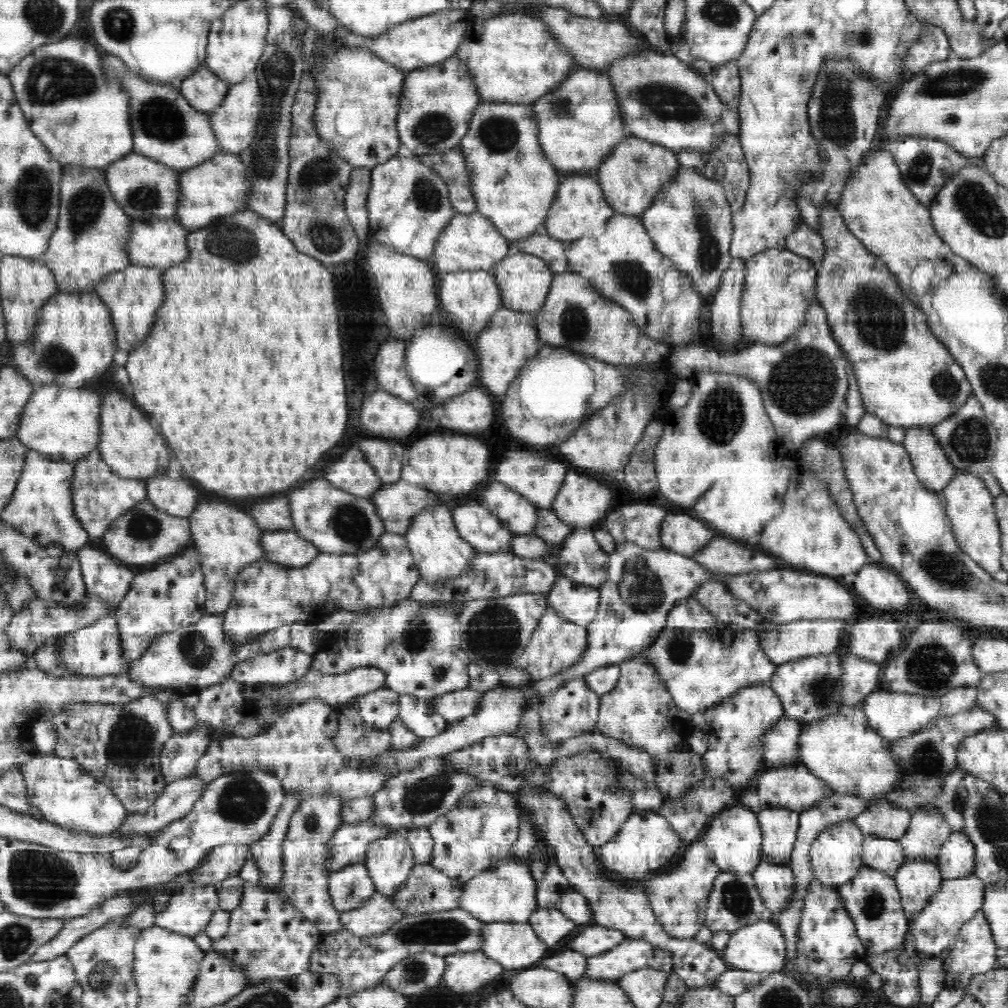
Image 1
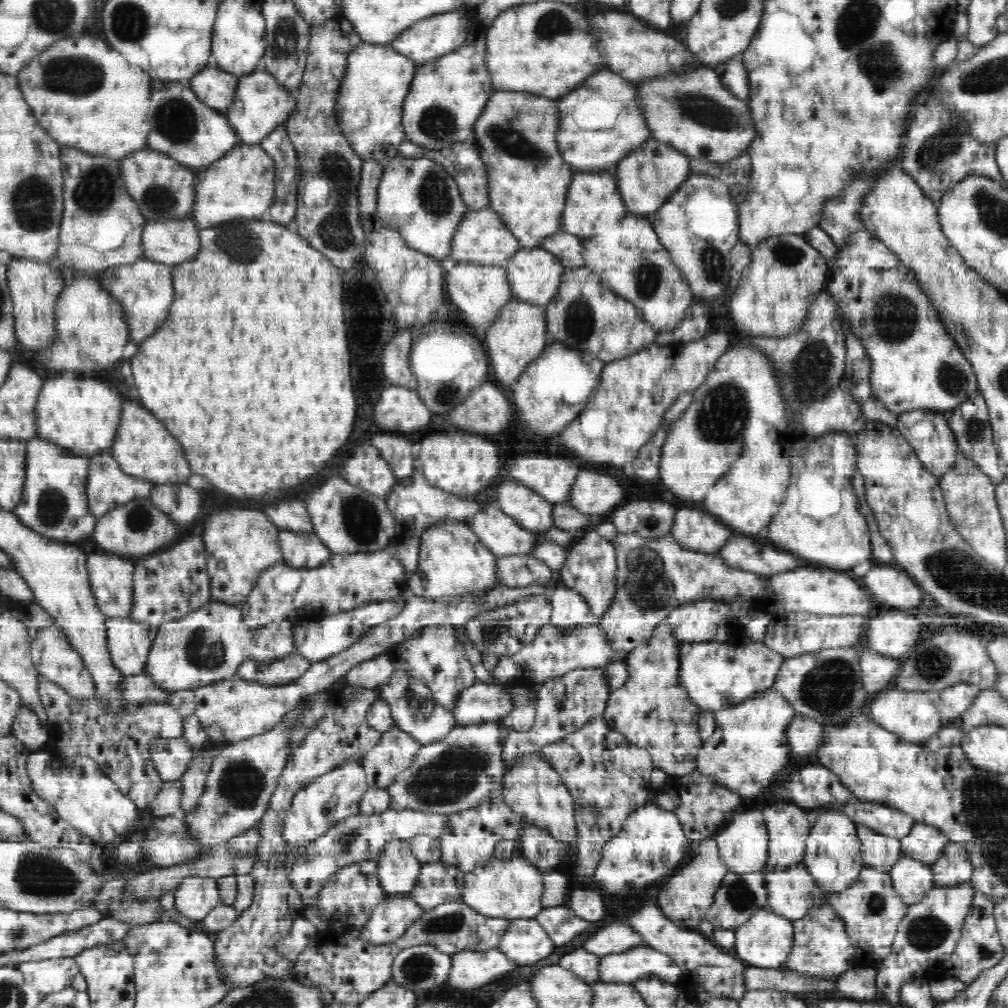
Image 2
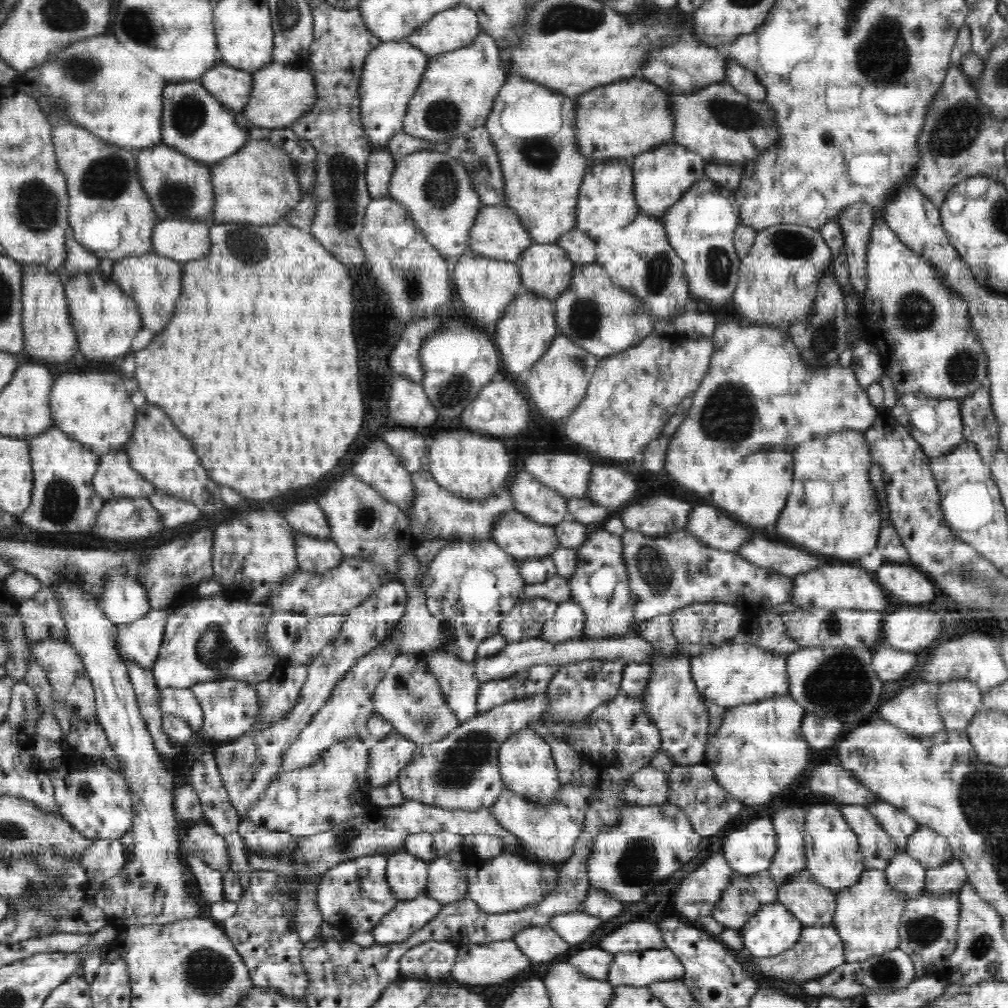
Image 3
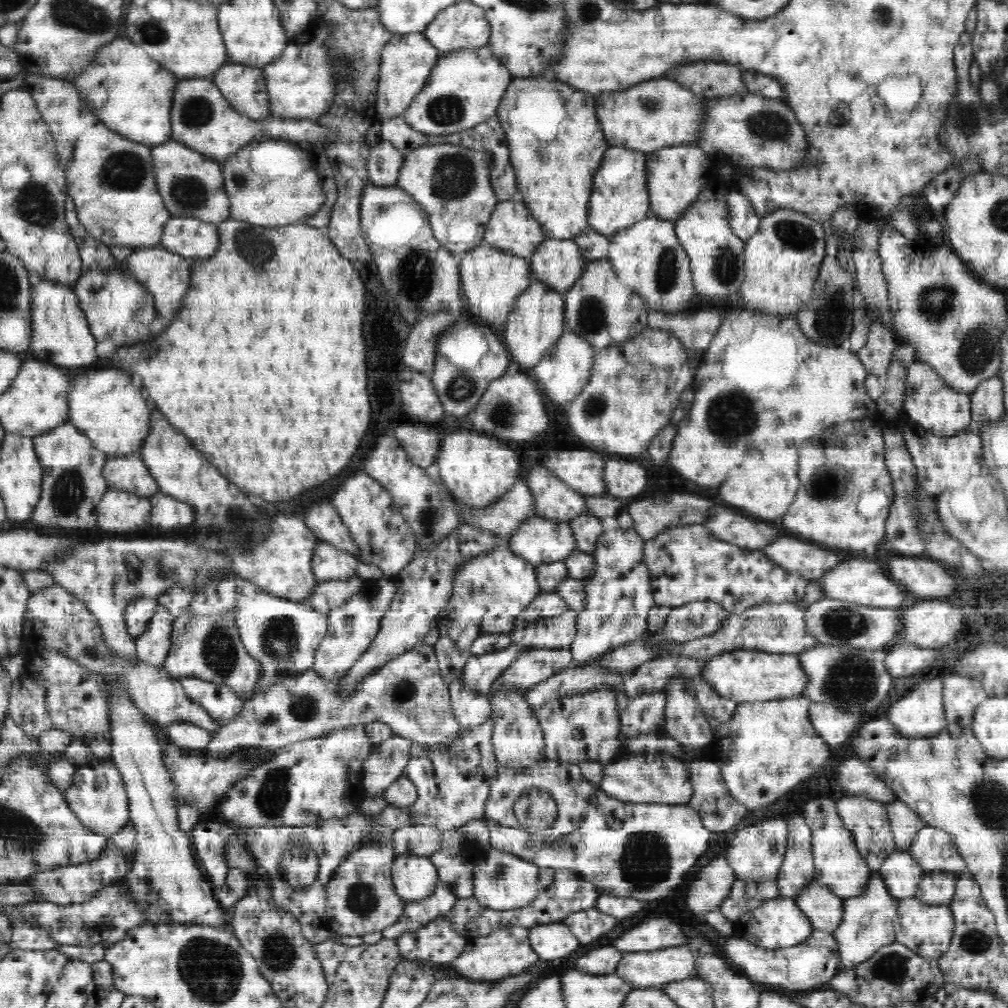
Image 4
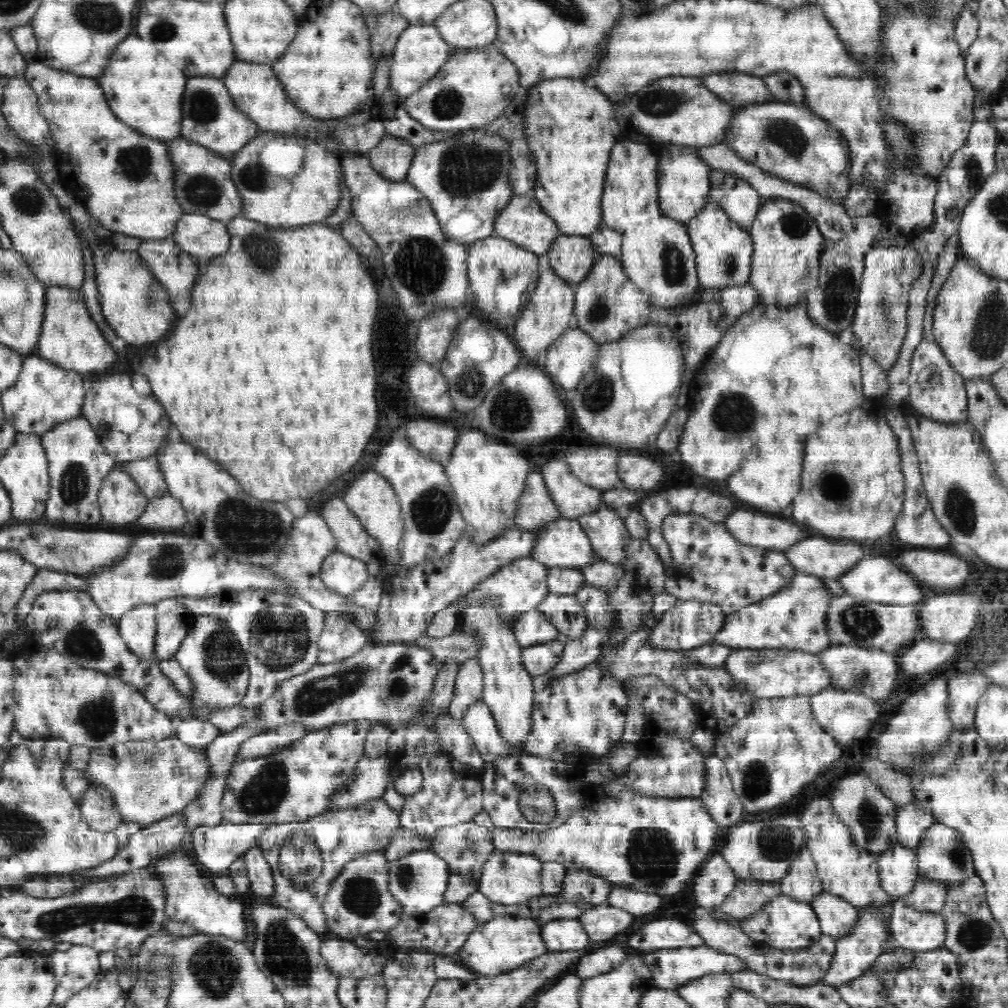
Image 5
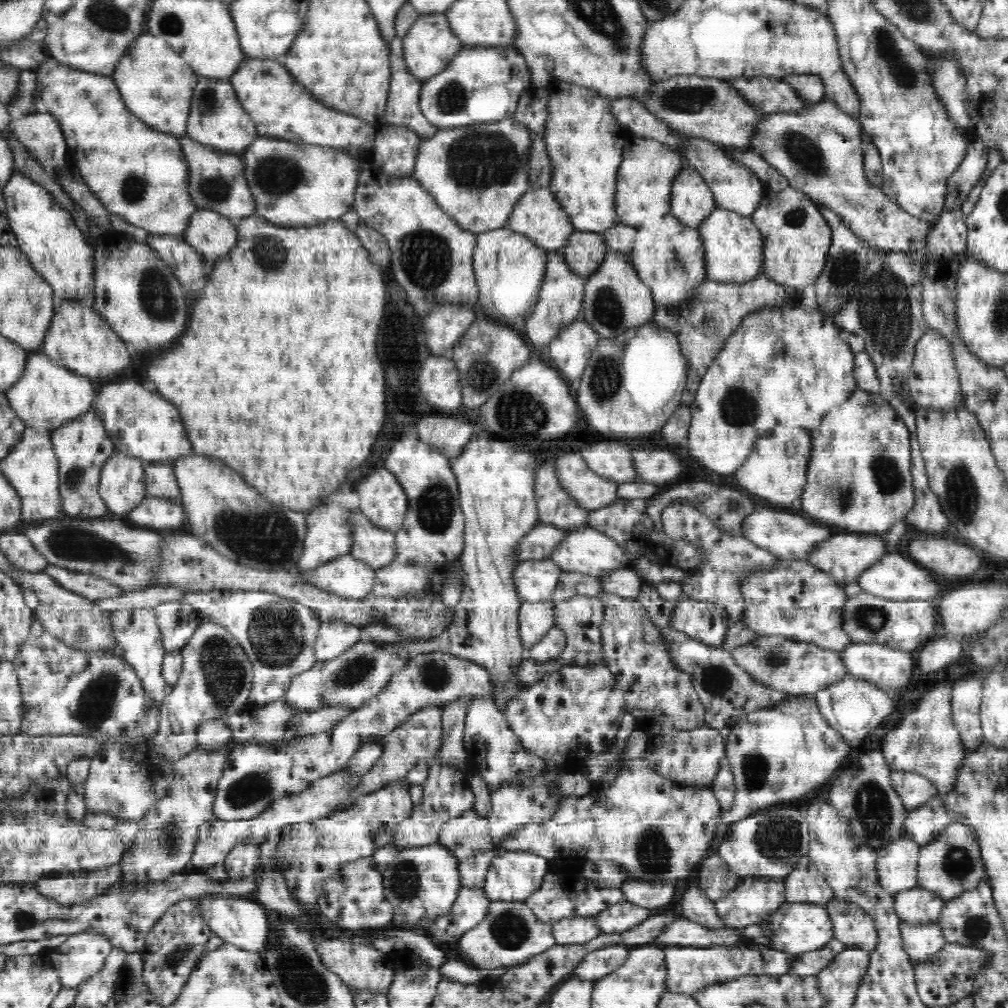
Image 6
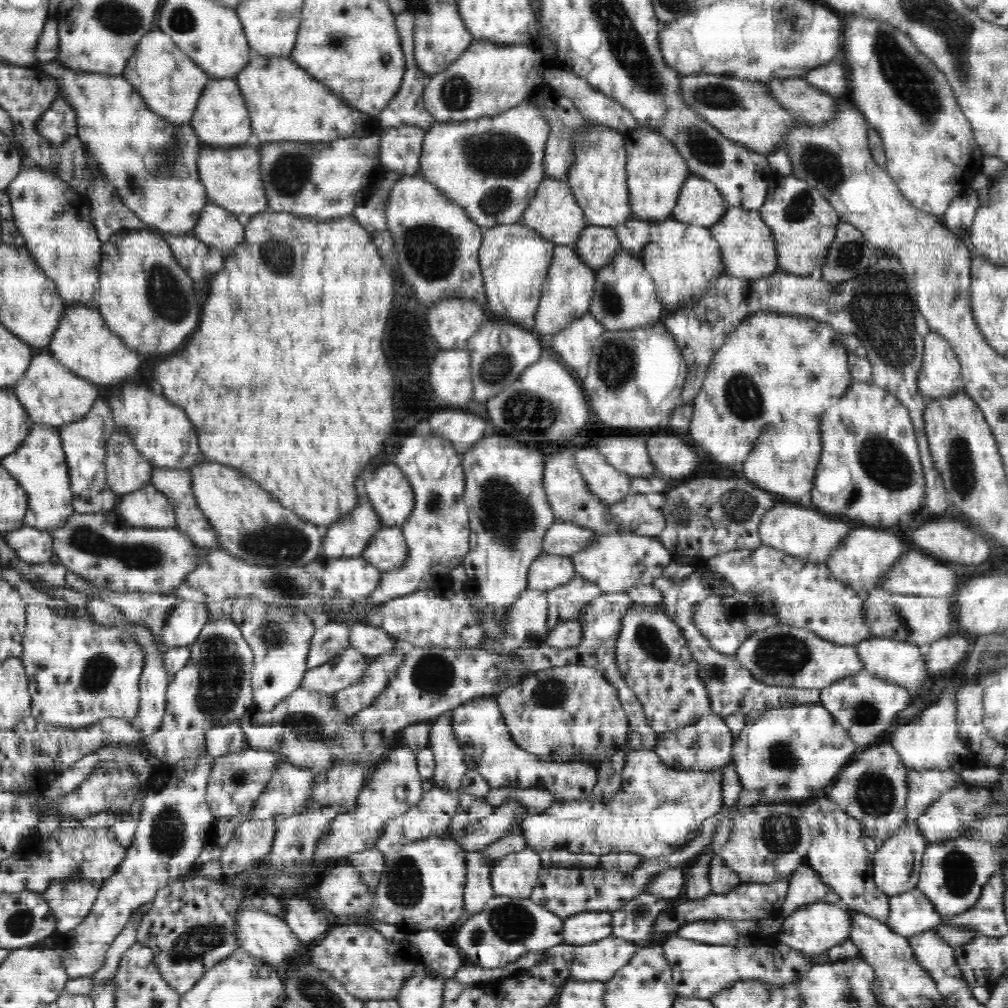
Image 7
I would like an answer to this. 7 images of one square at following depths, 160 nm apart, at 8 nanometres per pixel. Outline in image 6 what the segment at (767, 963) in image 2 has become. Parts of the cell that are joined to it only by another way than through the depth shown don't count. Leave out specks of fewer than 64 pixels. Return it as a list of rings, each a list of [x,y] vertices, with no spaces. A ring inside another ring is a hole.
[[[782,903],[780,908],[760,923],[765,928],[768,946],[774,950],[782,950],[792,955],[809,953],[822,948],[833,939],[833,926],[825,905],[814,903],[798,903],[794,905]]]

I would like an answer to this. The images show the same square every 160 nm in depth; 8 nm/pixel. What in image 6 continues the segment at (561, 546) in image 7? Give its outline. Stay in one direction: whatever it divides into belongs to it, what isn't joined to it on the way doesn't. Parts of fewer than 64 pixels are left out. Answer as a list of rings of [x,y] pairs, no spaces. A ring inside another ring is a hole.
[[[538,524],[522,538],[515,548],[515,559],[522,561],[548,559],[566,536],[567,530],[562,530],[550,524]]]

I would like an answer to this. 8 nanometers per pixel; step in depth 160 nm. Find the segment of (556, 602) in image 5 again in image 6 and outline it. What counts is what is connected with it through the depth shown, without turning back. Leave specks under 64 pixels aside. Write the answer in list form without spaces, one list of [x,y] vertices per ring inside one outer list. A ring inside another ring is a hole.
[[[574,596],[566,602],[555,606],[555,622],[558,629],[566,634],[566,646],[562,655],[558,658],[563,666],[600,666],[604,665],[604,651],[602,651],[602,620],[604,620],[604,603],[598,599],[598,596]]]

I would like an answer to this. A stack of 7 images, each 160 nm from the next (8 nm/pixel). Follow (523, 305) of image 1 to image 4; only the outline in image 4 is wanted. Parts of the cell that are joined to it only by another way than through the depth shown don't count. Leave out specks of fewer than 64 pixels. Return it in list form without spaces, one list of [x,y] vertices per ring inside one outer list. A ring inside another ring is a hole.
[[[547,238],[534,249],[529,263],[533,278],[565,294],[579,281],[588,262],[574,240]]]

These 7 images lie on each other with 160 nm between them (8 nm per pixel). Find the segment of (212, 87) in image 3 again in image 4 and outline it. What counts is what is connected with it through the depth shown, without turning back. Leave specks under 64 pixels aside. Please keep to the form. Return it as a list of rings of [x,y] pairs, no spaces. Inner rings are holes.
[[[227,62],[210,79],[233,110],[258,121],[272,118],[262,68]]]

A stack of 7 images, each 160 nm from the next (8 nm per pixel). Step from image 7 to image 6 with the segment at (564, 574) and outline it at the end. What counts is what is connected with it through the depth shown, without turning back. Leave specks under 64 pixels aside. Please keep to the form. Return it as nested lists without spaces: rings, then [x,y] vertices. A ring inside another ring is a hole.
[[[549,558],[519,562],[511,577],[518,591],[520,605],[551,601],[563,572]]]

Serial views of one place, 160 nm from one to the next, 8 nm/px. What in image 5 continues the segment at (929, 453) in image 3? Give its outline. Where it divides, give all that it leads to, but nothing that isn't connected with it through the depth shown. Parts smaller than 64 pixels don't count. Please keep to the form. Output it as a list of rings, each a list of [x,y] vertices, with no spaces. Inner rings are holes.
[[[923,339],[912,352],[909,372],[909,402],[912,411],[936,422],[964,422],[968,418],[965,381],[951,366],[937,342]]]

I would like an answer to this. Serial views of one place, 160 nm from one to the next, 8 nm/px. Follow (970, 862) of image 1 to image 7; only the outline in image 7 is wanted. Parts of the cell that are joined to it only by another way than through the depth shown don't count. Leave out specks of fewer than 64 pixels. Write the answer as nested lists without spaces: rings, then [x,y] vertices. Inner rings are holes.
[[[917,888],[889,897],[888,926],[903,937],[914,937],[941,924],[940,913]]]

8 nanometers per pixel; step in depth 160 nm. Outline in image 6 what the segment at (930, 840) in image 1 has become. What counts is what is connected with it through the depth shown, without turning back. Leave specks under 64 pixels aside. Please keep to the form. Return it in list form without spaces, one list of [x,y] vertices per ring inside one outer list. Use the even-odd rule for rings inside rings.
[[[953,822],[945,826],[933,841],[923,845],[919,850],[917,885],[934,892],[944,901],[960,897],[960,894],[976,889],[978,883],[986,876],[977,834],[967,824]]]

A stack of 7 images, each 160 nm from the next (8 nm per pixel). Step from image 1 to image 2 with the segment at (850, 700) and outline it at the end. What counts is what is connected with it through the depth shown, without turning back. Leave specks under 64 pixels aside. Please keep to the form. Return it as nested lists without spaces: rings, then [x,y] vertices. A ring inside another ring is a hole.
[[[860,650],[860,671],[865,692],[881,692],[886,686],[892,686],[898,670],[902,668],[898,658],[882,656],[876,652]]]

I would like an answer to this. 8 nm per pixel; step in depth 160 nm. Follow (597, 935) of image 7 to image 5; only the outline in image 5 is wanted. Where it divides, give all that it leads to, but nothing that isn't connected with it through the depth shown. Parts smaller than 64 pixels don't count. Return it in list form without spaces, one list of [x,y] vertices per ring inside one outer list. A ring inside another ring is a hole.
[[[577,918],[545,922],[541,924],[541,935],[547,952],[581,950],[592,945],[582,923]]]

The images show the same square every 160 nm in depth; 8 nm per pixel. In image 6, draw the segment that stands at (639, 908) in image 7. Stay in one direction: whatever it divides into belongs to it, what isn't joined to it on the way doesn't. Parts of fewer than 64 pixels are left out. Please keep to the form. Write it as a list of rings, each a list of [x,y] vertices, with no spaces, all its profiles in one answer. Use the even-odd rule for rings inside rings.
[[[622,902],[610,905],[593,917],[602,933],[612,934],[624,933],[627,930],[633,929],[634,926],[638,926],[638,924],[644,922],[652,914],[654,912],[650,908],[646,910],[646,908],[636,906],[631,902]]]

